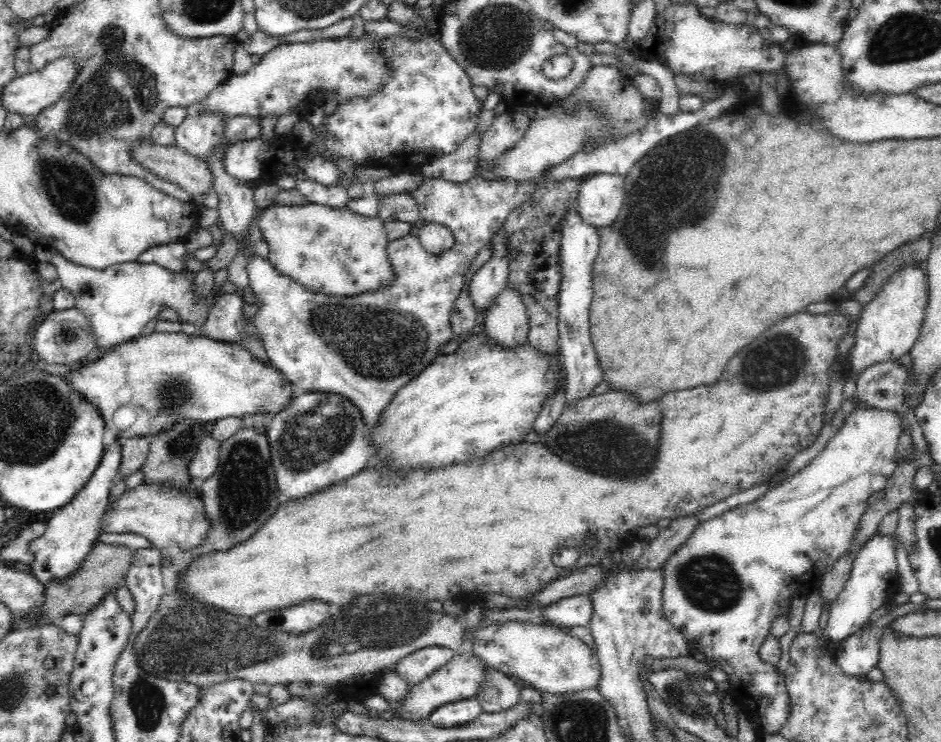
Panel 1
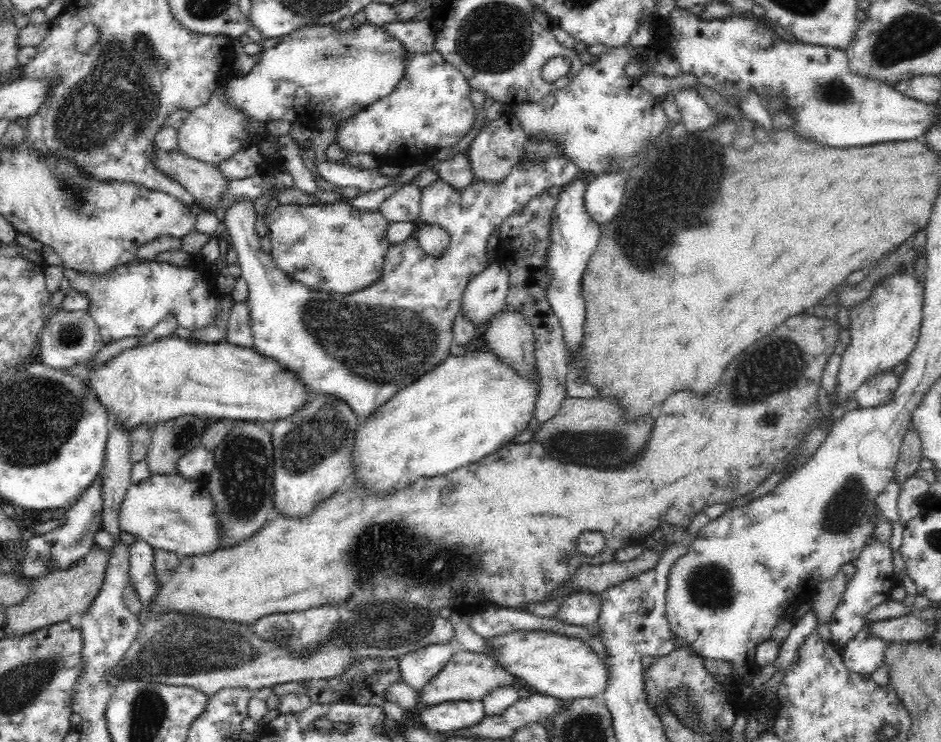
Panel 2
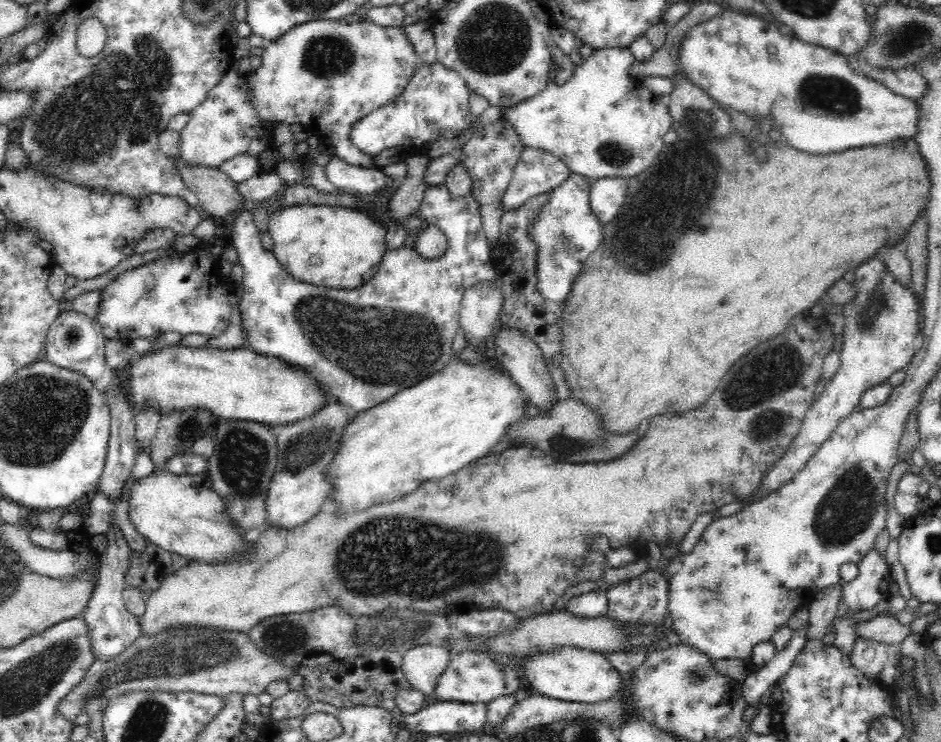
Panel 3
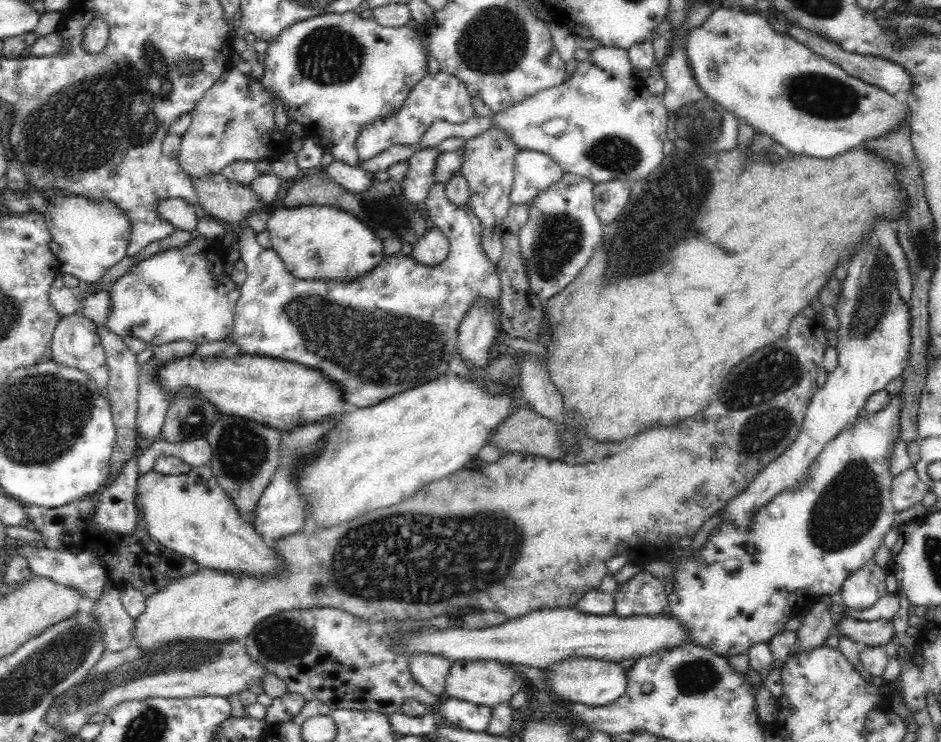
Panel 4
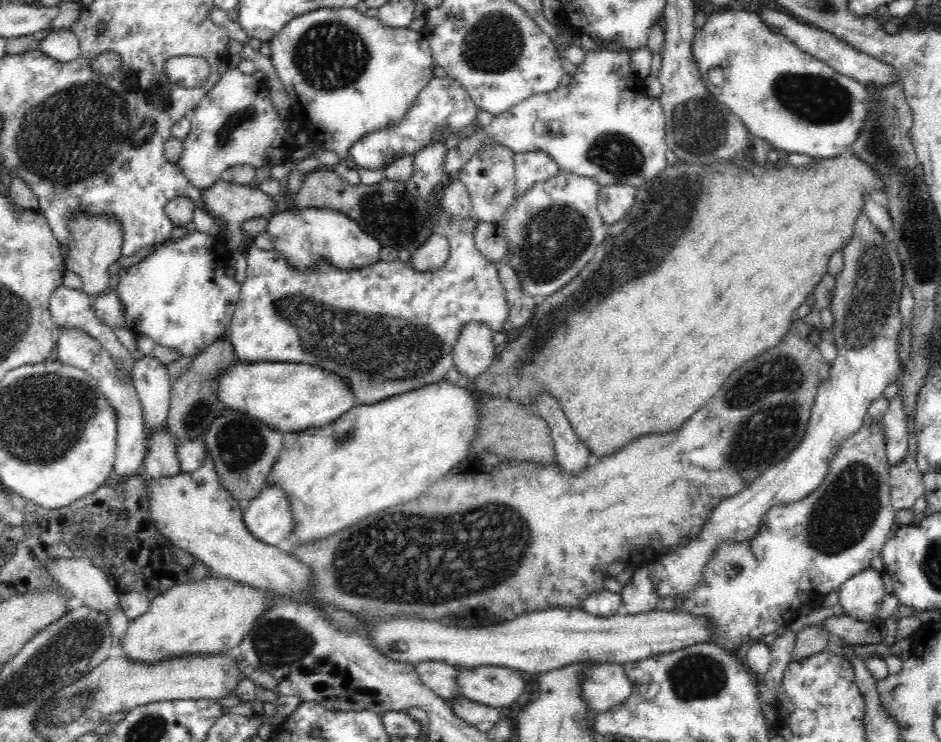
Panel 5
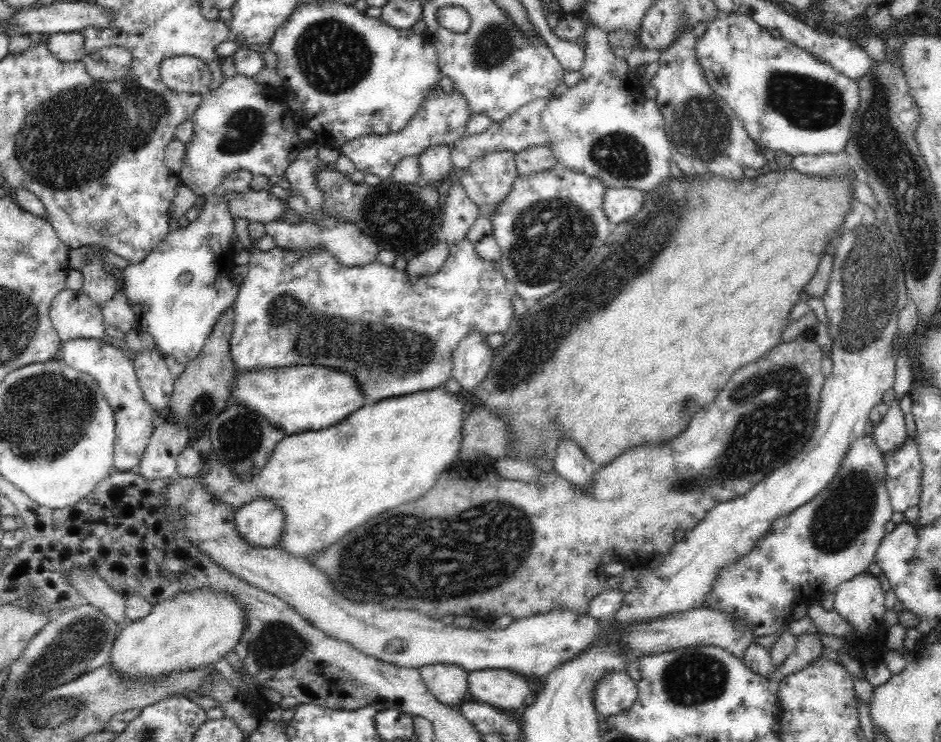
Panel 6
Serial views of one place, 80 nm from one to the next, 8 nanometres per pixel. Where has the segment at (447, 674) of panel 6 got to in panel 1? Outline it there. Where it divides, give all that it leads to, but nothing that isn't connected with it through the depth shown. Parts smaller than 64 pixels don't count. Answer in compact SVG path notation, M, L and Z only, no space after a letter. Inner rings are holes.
M430 646L402 658L397 664L398 673L410 687L420 684L430 674L440 670L453 657L454 651L445 647Z

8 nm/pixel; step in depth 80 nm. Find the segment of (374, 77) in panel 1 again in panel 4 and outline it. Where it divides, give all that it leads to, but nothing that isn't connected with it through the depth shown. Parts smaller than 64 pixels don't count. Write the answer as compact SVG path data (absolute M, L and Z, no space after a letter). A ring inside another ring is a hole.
M358 10L324 12L290 24L269 42L264 54L264 76L259 81L269 93L278 94L288 110L289 119L306 127L307 135L324 151L334 155L335 160L357 166L358 134L364 127L374 126L374 122L386 120L402 109L410 92L429 73L427 52L422 35L415 29L385 27L373 16L363 15Z

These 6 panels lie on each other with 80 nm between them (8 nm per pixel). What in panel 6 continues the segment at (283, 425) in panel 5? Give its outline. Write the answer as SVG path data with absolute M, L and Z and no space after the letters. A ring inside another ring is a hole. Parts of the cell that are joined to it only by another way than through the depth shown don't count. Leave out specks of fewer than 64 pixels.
M306 365L240 372L235 380L232 403L241 403L261 414L286 435L322 430L338 423L365 404L362 385L341 368Z

